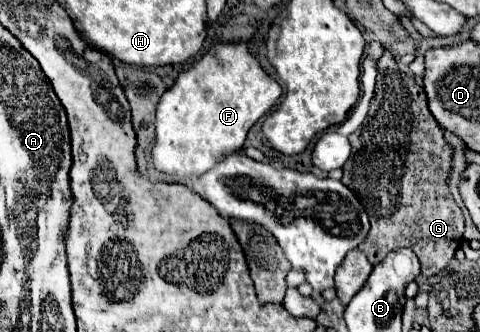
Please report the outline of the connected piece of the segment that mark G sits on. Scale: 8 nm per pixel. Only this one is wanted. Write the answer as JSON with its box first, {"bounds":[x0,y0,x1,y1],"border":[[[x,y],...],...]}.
{"bounds":[341,51,463,277],"border":[[[385,51],[383,59],[379,59],[377,63],[377,83],[375,95],[369,103],[369,113],[361,127],[353,135],[349,135],[349,143],[353,151],[351,159],[347,159],[347,163],[343,165],[341,181],[357,195],[357,199],[363,203],[369,215],[371,231],[367,241],[359,245],[359,249],[367,255],[369,263],[377,265],[389,251],[409,247],[417,253],[421,261],[423,277],[433,277],[435,273],[443,271],[447,263],[453,259],[463,239],[463,213],[459,205],[453,201],[453,195],[447,187],[447,179],[453,167],[451,163],[453,149],[445,141],[439,123],[435,121],[427,107],[427,95],[423,95],[423,87],[417,87],[415,81],[411,79],[401,79],[401,71],[391,51]]]}

